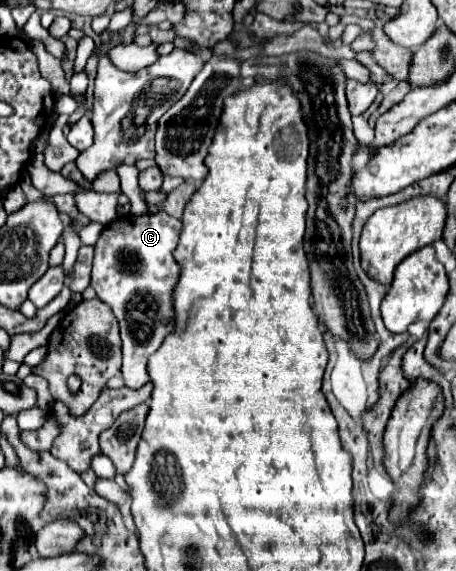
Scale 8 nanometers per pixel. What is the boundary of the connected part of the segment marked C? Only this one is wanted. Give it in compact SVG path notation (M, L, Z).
M167 212L157 214L143 214L143 216L123 216L103 228L97 244L95 244L95 260L93 260L93 274L91 286L97 292L97 298L109 304L113 310L123 340L123 368L121 374L125 378L125 386L141 388L149 382L147 360L149 356L161 346L161 342L173 334L175 330L175 310L173 310L173 290L179 280L181 266L175 260L175 246L179 244L179 234L183 230L181 220L171 218Z

